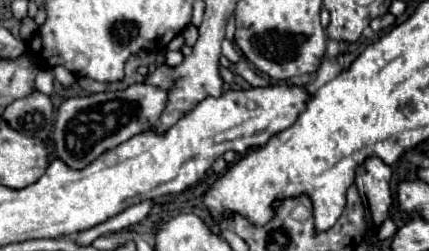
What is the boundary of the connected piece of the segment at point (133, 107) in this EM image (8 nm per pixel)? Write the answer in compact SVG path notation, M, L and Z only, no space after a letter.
M133 83L121 91L93 93L87 97L71 97L57 111L57 123L53 129L53 155L63 159L73 169L83 169L93 163L103 151L117 147L133 135L147 131L159 123L163 109L167 107L167 89L149 83Z

